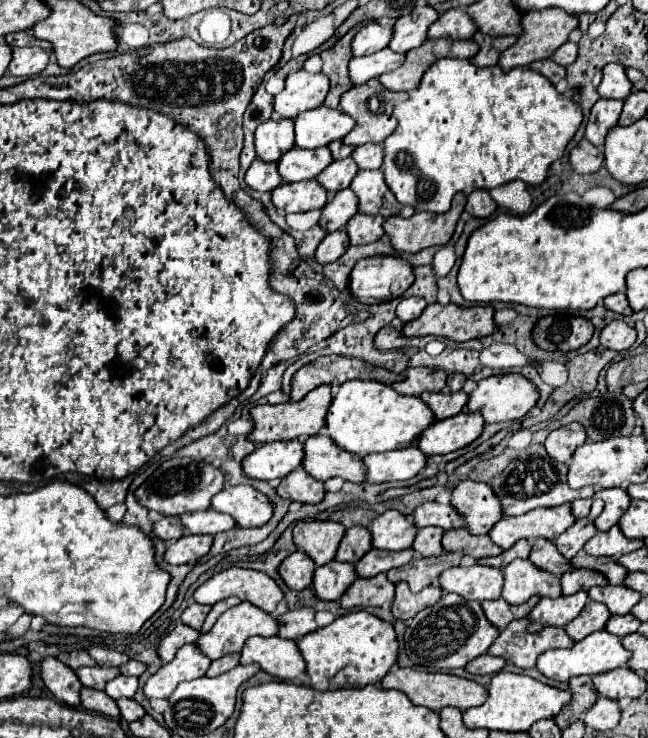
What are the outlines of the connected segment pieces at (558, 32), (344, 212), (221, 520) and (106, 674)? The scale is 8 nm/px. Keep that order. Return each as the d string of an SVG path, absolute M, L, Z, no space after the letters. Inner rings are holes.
M546 8L546 10L536 10L536 12L526 12L522 18L524 32L518 36L516 44L512 44L502 56L500 56L500 66L502 70L510 70L516 66L528 66L536 60L550 58L558 46L568 42L568 34L578 28L578 16L572 16L568 12L562 12L562 8Z
M346 188L340 190L322 210L322 218L320 218L320 226L326 232L334 232L344 228L344 224L348 224L348 220L358 212L358 198L356 194Z
M212 510L188 512L180 518L182 518L188 534L212 534L214 536L218 532L224 532L224 530L230 530L236 526L232 516L224 516L222 512L212 512Z
M84 666L76 670L76 676L82 682L82 686L94 688L94 690L104 690L106 682L118 674L120 674L118 668L104 668L104 666Z

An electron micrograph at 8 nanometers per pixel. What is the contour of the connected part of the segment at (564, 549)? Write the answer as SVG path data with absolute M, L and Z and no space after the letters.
M582 518L582 520L576 520L566 532L562 532L554 544L558 548L558 552L562 552L564 558L574 558L582 546L596 534L596 528L594 528L594 522L590 518Z

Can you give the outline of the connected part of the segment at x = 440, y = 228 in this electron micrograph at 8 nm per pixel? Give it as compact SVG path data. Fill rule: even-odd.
M456 194L452 208L444 214L416 212L410 218L390 216L384 222L384 230L390 236L392 246L400 254L414 254L430 246L446 244L456 228L456 222L464 210L466 194Z

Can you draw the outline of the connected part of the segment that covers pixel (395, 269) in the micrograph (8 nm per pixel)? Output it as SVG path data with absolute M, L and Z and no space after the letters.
M402 256L362 258L350 274L350 290L362 304L400 298L414 284L414 270Z

